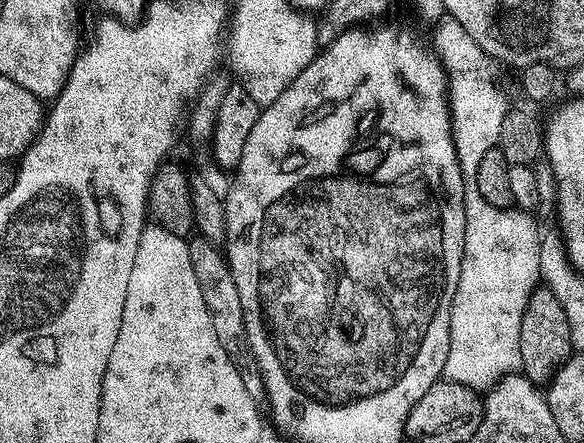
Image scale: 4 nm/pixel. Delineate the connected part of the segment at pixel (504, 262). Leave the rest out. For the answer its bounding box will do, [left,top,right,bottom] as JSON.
[432,17,542,389]

